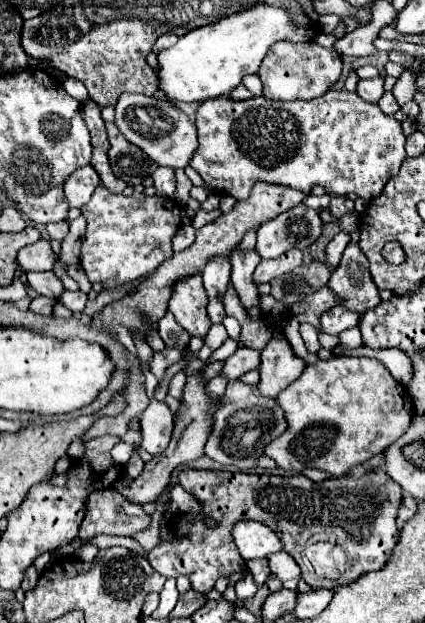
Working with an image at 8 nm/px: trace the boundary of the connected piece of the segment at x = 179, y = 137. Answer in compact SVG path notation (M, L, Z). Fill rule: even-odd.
M125 93L123 97L119 97L115 109L115 125L119 127L119 131L123 131L127 141L141 147L157 165L171 169L183 169L185 165L189 165L197 149L197 129L179 107L163 97Z

